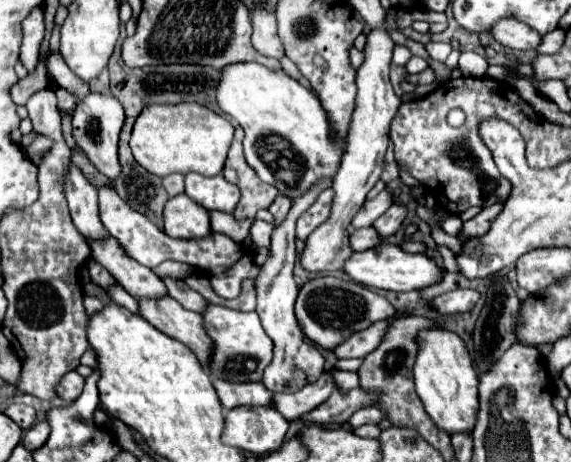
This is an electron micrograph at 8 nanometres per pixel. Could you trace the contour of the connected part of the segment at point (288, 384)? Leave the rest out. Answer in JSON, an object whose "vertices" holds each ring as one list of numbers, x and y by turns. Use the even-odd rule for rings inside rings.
{"vertices":[[321,181,321,185,317,185,317,189,313,189,313,193,305,193,305,197,297,197,297,201,293,201,285,221,273,229,271,245,269,245,269,259,259,267,259,275,255,279,257,281,257,313,261,317,263,329,275,343,273,361,265,369,265,377,263,377,263,383,271,393,297,393,307,383,317,381,319,375,323,373,325,359,317,351,317,347,305,339,305,335,297,323,295,311,293,311,293,305,295,305,295,299,299,293,299,287,293,279,293,267,295,267,295,259,297,259,295,221,299,219,299,215,303,211,307,211,313,205,313,201,319,197,321,191,331,187,331,183,333,181]]}

